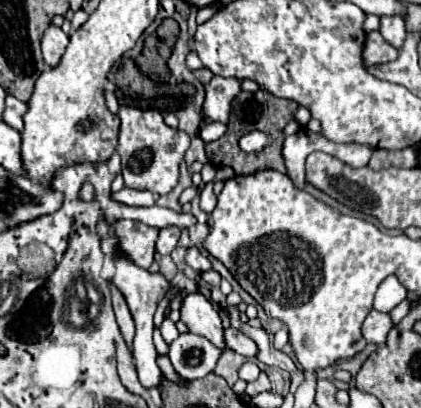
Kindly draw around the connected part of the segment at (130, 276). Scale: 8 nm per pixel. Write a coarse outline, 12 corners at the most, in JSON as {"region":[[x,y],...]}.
{"region":[[98,220],[100,250],[116,266],[114,286],[135,323],[140,384],[160,386],[154,314],[170,288],[160,272],[138,268],[114,228]]}

